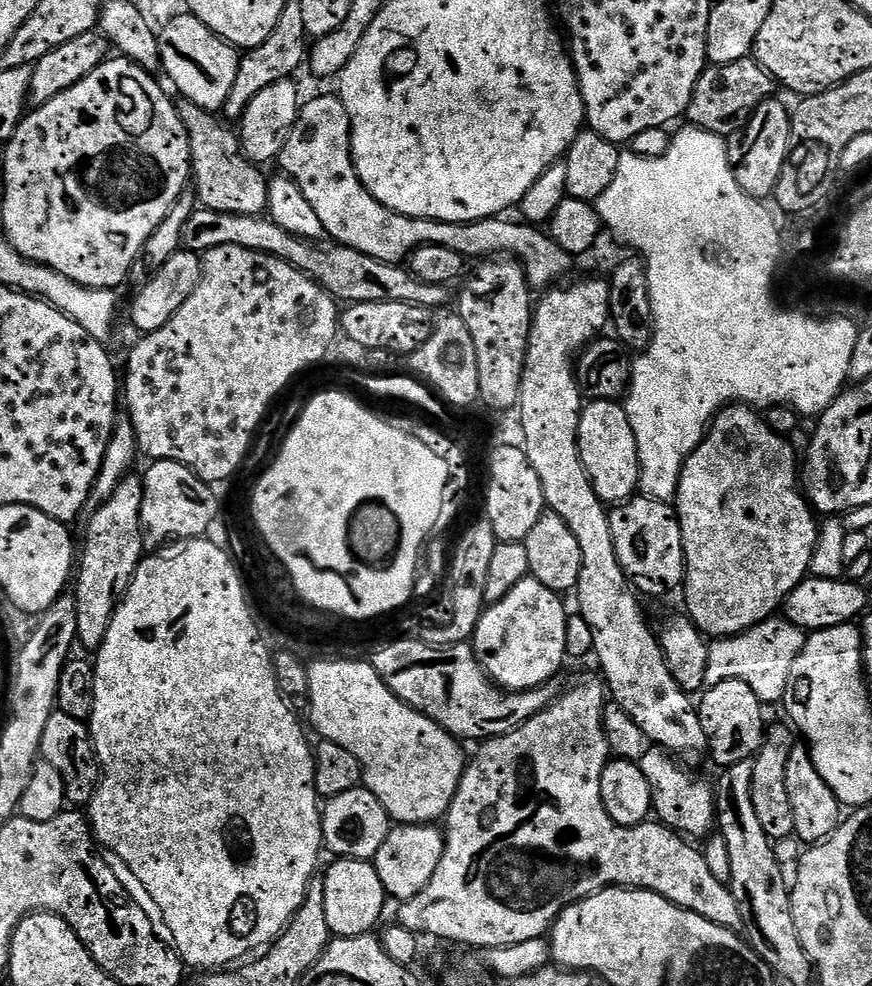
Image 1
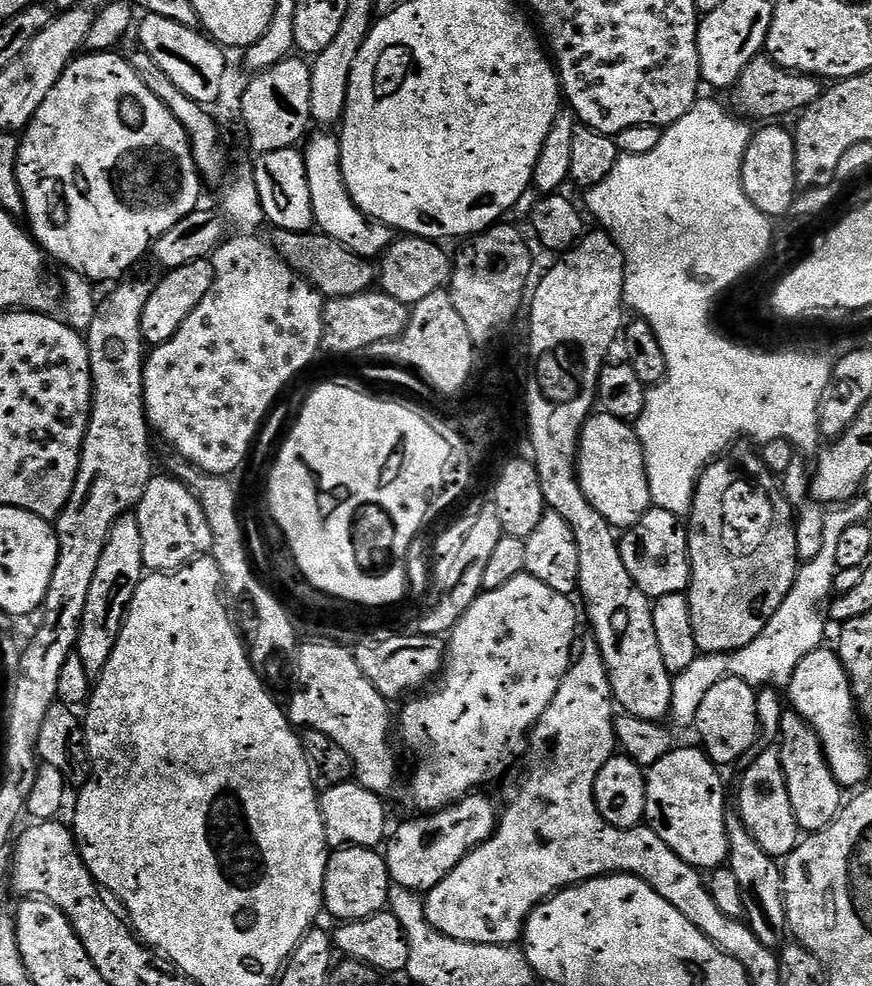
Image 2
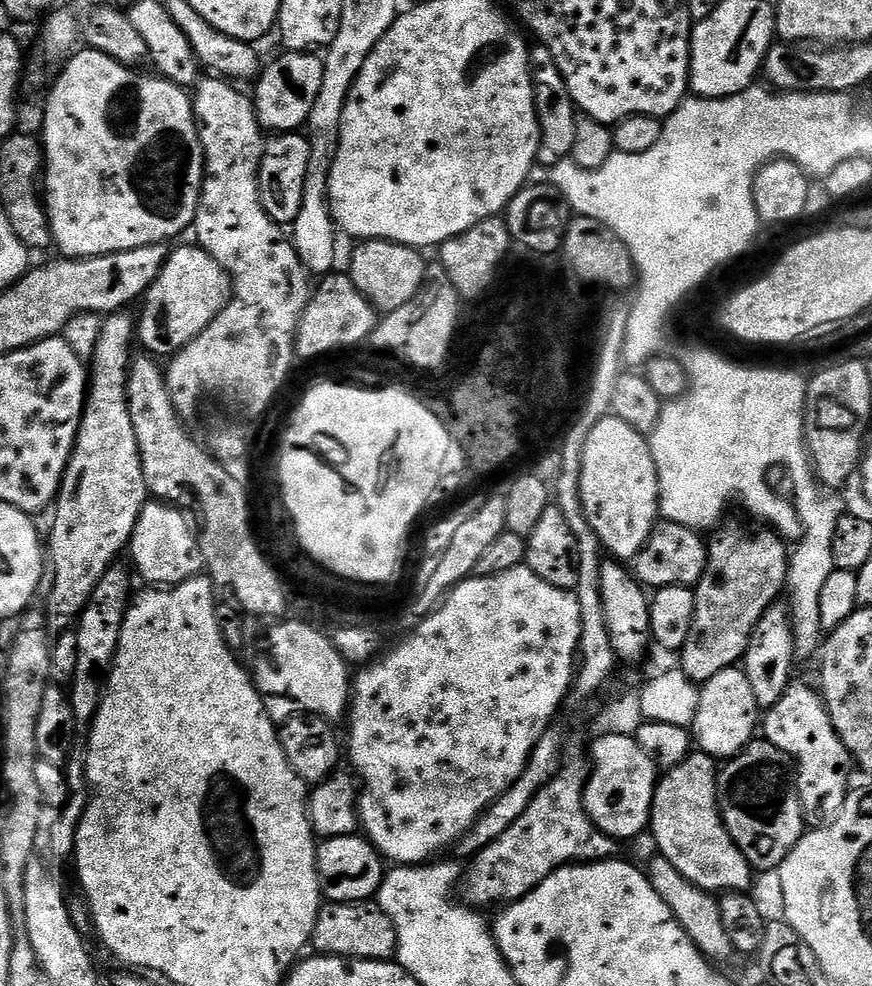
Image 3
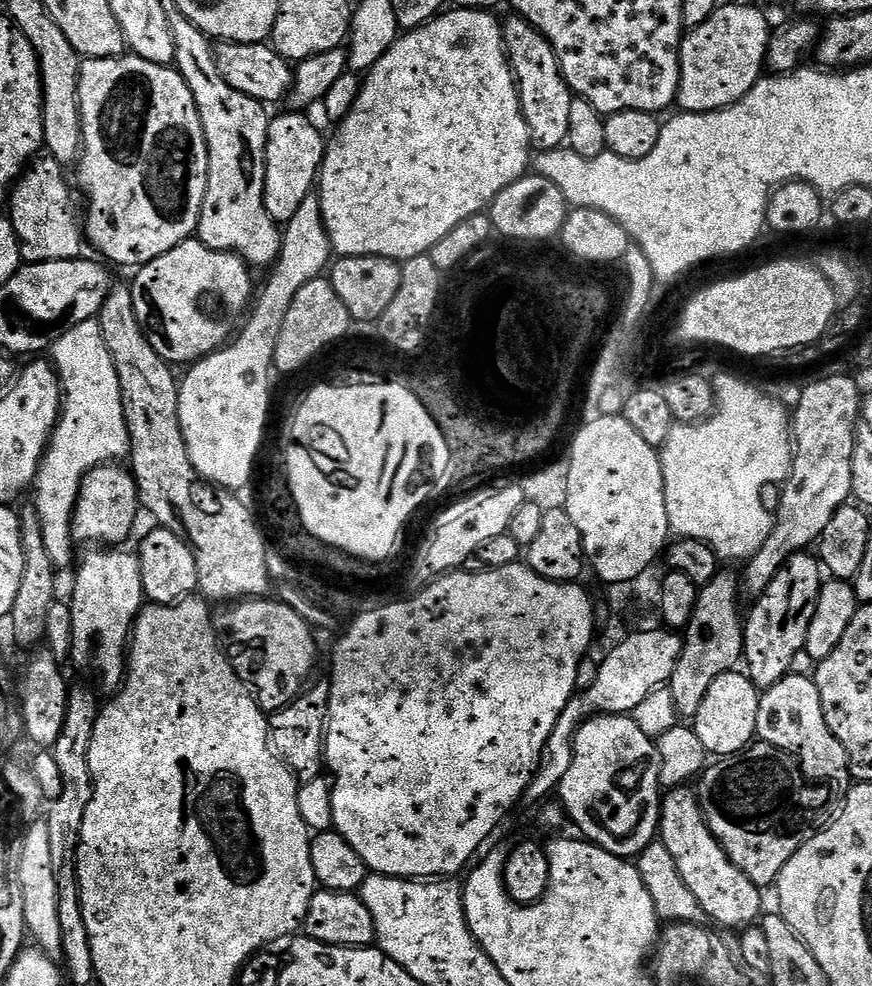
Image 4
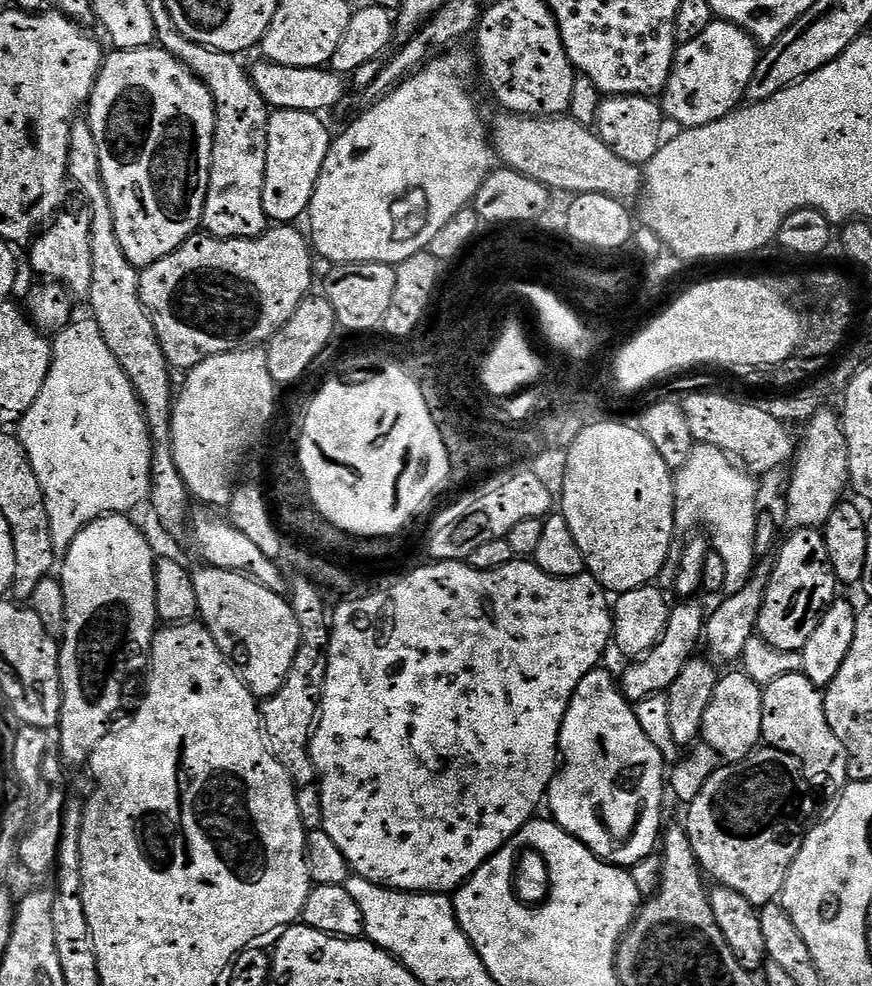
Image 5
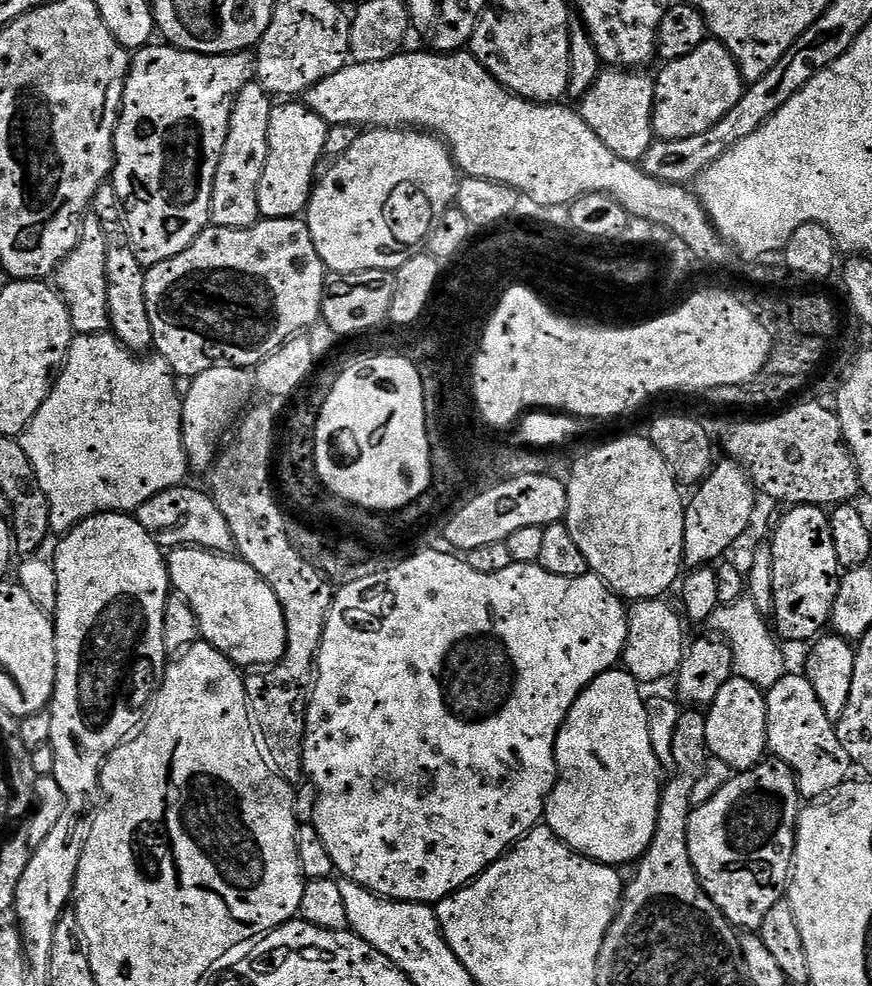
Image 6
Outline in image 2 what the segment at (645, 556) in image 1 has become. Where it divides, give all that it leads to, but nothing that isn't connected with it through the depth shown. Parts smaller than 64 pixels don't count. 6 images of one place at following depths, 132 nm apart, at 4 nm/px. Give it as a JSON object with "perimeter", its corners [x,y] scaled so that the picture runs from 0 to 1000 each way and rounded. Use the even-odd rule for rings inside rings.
{"perimeter":[[[747,514],[736,521],[736,525],[725,535],[710,545],[713,570],[722,578],[722,586],[739,599],[740,604],[751,606],[764,602],[788,601],[789,591],[794,589],[794,575],[789,569],[789,537],[781,524],[768,521],[768,517]]]}

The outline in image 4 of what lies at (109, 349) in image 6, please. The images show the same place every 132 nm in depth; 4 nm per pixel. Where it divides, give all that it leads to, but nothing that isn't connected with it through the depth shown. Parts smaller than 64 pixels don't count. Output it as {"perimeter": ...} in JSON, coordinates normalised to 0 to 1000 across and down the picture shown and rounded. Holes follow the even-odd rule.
{"perimeter":[[[114,324],[89,327],[89,331],[76,334],[61,347],[57,364],[69,380],[71,415],[39,492],[39,514],[45,521],[57,570],[62,570],[65,578],[73,578],[84,575],[83,563],[89,559],[83,546],[83,523],[87,520],[96,486],[109,475],[141,468],[138,466],[148,461],[151,445],[142,419],[138,380],[117,341]]]}

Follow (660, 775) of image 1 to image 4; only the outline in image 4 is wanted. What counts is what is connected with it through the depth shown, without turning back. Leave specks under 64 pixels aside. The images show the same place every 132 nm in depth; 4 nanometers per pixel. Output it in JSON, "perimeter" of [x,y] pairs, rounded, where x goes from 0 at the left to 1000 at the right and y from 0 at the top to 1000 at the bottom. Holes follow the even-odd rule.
{"perimeter":[[[781,797],[769,800],[760,808],[757,817],[757,838],[755,848],[768,862],[782,892],[791,901],[796,910],[800,911],[800,918],[807,924],[808,930],[818,938],[830,941],[852,943],[859,937],[868,936],[873,932],[872,909],[874,903],[828,862],[823,850],[814,842],[803,816],[803,808],[792,798]],[[821,936],[821,937],[820,937]],[[830,940],[830,941],[829,941]]]}

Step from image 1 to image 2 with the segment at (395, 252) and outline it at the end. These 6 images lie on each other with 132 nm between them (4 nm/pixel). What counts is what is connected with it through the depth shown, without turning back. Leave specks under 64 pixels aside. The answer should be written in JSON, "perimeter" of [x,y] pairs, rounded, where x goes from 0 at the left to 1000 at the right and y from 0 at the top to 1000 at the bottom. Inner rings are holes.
{"perimeter":[[[362,132],[352,139],[347,147],[351,164],[351,185],[356,185],[356,205],[361,230],[370,238],[392,245],[406,258],[419,262],[435,262],[446,252],[452,242],[452,232],[432,223],[425,223],[401,201],[392,176],[392,156],[389,137],[376,132]],[[367,133],[367,134],[362,134]],[[362,134],[362,135],[361,135]],[[353,146],[353,147],[352,147]]]}

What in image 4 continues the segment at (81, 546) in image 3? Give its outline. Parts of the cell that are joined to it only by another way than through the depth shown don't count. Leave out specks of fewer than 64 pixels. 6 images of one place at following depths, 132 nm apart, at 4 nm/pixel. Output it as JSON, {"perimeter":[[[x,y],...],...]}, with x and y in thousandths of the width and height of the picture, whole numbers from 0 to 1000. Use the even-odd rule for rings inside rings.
{"perimeter":[[[116,473],[96,486],[87,520],[83,523],[83,546],[88,553],[138,554],[151,540],[163,508],[156,484],[142,473]]]}

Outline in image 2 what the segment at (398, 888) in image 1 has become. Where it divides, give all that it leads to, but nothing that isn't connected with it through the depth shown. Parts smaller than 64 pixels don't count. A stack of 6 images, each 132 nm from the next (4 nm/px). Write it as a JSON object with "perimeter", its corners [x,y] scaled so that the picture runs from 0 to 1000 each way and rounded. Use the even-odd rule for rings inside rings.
{"perimeter":[[[538,805],[515,819],[477,830],[482,832],[468,832],[454,845],[448,845],[443,856],[443,871],[445,891],[453,900],[490,907],[511,890],[511,886],[516,886],[516,882],[521,882],[521,878],[525,878],[525,874],[530,874],[536,864],[556,856],[568,846],[575,820],[571,815],[569,819],[562,808],[550,806]]]}

